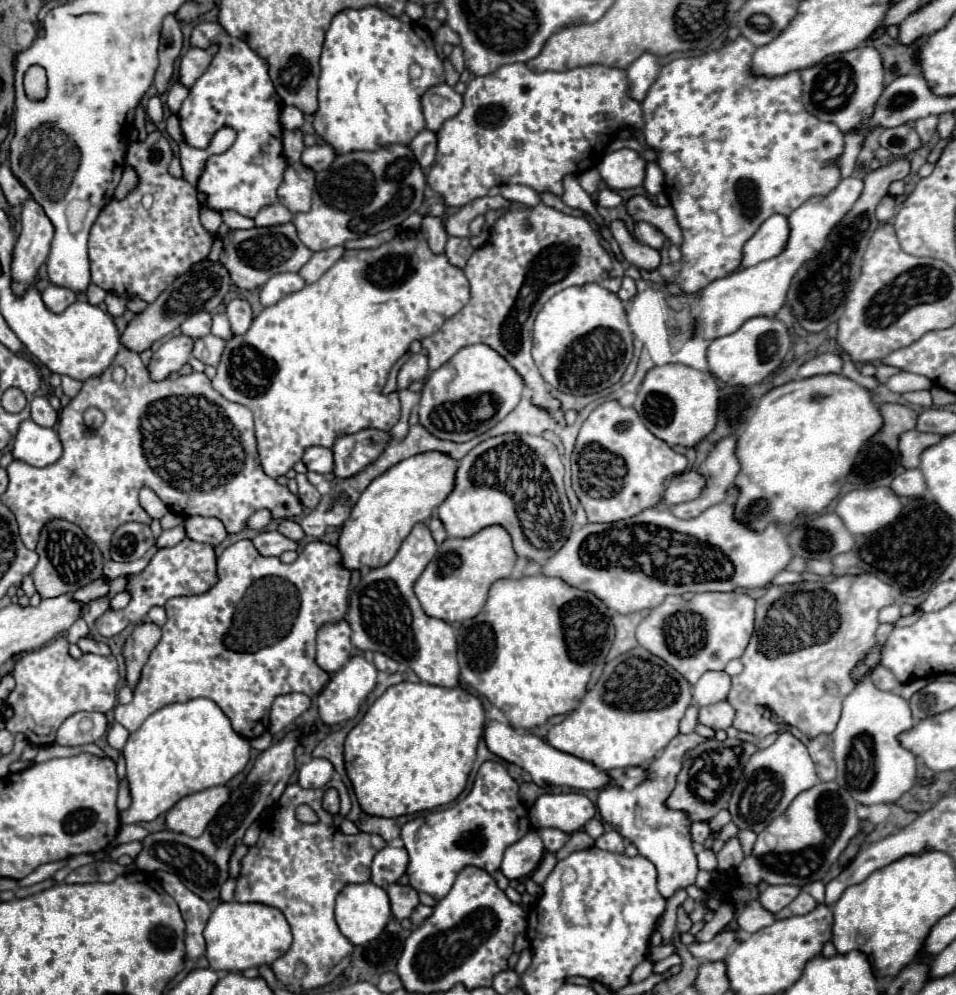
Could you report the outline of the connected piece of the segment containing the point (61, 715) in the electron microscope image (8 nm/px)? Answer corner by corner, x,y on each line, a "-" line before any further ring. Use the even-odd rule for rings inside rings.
61,637
61,639
55,639
53,643
33,651
33,653
27,653
17,665
15,665
15,671
13,671
13,677
15,677
15,689
11,691
11,695
7,697
7,703
5,703
5,711
3,711
3,719
5,719
5,725
11,733
23,733
33,745
37,747
43,747
43,745
51,745
55,743
55,735
57,735
57,729
61,727
61,723
79,713
79,711
99,711
99,713
107,713
115,707
117,703
117,683
119,683
119,667
117,667
117,661
113,655
107,655
107,657
101,657
101,655
83,655
81,659
71,659
69,653
67,653
69,645
67,645
67,639

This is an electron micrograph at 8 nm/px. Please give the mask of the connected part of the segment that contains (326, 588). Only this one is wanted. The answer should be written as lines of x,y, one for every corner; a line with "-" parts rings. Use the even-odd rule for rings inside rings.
237,541
219,557
217,575
219,581
209,593
173,597
165,603
167,623
163,625
163,637
141,671
133,701
115,707
115,721
127,731
137,731
149,715
165,705
207,697
229,717
235,733
245,739
255,739
269,731
269,709
275,697
293,691
313,697
319,695
329,681
329,673
321,671
315,663
315,639
319,627
345,619
351,577
351,573
339,565
339,551
333,545
311,541
303,547
297,561
287,565
281,563
279,557
259,555
251,541

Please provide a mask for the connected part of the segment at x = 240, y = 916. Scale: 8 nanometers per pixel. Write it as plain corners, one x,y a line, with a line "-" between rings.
221,901
211,913
203,937
207,941
205,957
213,971
245,971
249,967
271,965
291,947
291,929
283,913
261,903

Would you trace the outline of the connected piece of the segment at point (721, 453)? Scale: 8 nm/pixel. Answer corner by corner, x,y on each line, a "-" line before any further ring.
725,437
713,447
709,457
699,467
701,475
707,477
705,491
693,501
675,505
671,509
673,515
677,515
679,519
693,519
693,517
701,515
705,509
729,499
725,491
733,485
733,481
741,469
737,455
735,455
735,445
737,445
735,437

